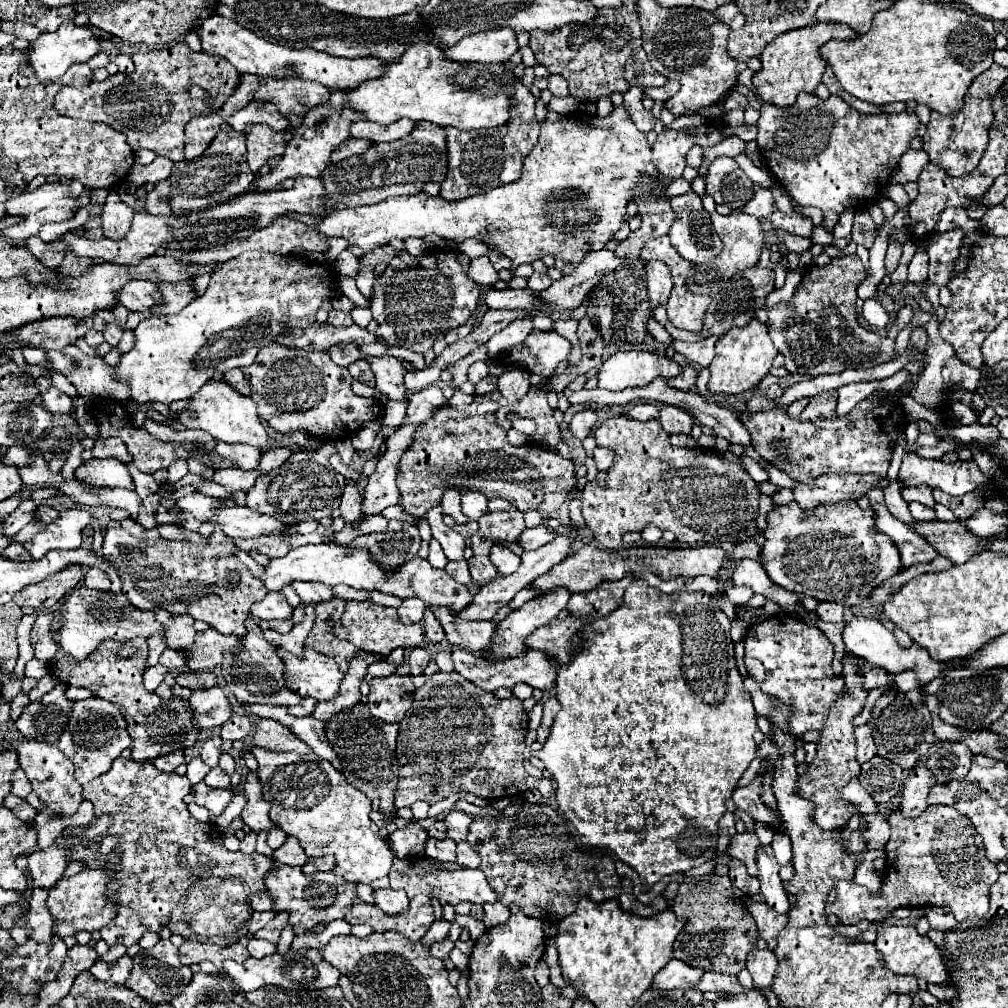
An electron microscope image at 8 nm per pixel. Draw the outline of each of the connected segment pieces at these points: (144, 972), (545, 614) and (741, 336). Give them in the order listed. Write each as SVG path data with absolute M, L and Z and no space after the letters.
M160 941L152 949L140 949L132 959L132 971L126 987L148 1003L172 1001L180 995L180 957L178 947Z
M552 589L552 591L544 591L540 593L538 597L534 597L532 601L524 603L520 609L512 611L504 621L498 623L498 629L492 637L492 645L490 645L490 659L492 661L500 661L500 659L508 659L508 657L520 657L526 653L526 647L524 647L524 639L534 631L538 629L540 625L548 625L562 609L566 609L566 603L570 599L570 591L568 589Z
M752 319L746 327L732 327L728 333L724 333L716 341L716 357L710 363L712 377L708 383L708 391L738 395L738 393L754 389L768 375L772 367L772 359L776 355L778 351L768 335L768 327L760 323L758 319Z

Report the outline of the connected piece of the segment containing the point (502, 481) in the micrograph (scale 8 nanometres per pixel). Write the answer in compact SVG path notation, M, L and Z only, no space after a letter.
M518 367L506 369L498 377L496 389L478 397L478 401L474 399L470 407L459 411L445 405L420 423L413 442L398 463L398 489L404 511L426 519L426 513L440 505L444 491L454 487L480 491L488 499L506 499L522 513L536 509L544 515L552 515L576 487L574 463L536 444L513 446L507 441L507 431L495 424L496 411L520 401L528 389L528 371Z

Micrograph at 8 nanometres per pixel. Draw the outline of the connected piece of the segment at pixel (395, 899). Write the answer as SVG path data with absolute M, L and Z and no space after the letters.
M376 889L374 891L374 903L384 913L396 915L408 907L408 897L400 889Z

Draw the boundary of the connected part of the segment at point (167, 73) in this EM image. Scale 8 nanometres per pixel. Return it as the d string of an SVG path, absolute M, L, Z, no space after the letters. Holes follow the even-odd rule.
M184 41L168 49L134 53L132 61L136 65L132 75L116 73L106 81L92 81L84 91L70 93L70 87L64 87L56 95L56 109L72 119L102 121L116 127L116 131L124 131L134 151L150 149L172 161L182 161L186 123L192 117L220 111L240 85L240 73L218 55L192 53ZM192 85L202 87L208 99L194 99L188 91Z

